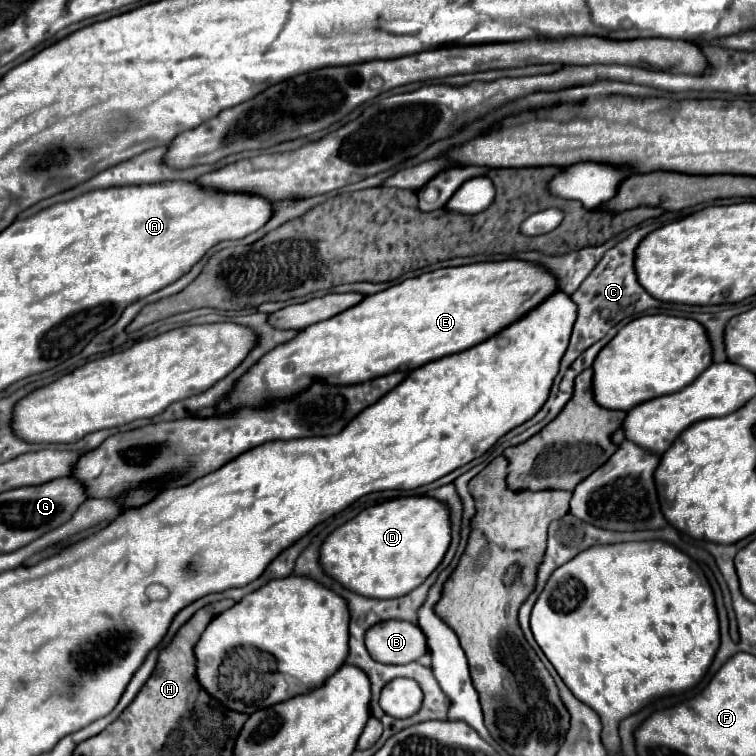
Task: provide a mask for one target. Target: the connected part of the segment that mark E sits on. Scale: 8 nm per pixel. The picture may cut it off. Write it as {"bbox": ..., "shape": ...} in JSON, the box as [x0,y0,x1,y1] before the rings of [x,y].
{"bbox":[219,260,559,414],"shape":[[[501,260],[501,262],[477,262],[457,268],[441,268],[417,278],[403,280],[383,292],[365,296],[357,306],[301,330],[291,342],[285,342],[265,354],[237,384],[229,398],[219,402],[219,414],[231,412],[243,400],[263,400],[263,396],[287,396],[295,388],[307,388],[315,376],[331,380],[331,384],[355,384],[355,380],[371,380],[371,376],[383,376],[383,372],[395,372],[395,368],[419,368],[437,358],[473,348],[487,338],[495,336],[509,324],[523,318],[537,308],[553,292],[559,290],[557,278],[541,264],[525,260]]]}

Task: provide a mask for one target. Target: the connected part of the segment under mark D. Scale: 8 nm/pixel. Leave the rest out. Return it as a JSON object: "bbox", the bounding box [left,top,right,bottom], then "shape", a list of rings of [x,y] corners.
{"bbox":[321,496,451,596],"shape":[[[407,496],[377,504],[359,512],[353,520],[339,526],[321,546],[321,566],[323,570],[339,580],[345,588],[359,592],[361,596],[403,596],[417,588],[443,560],[451,542],[451,520],[449,506],[441,500],[429,496]]]}

